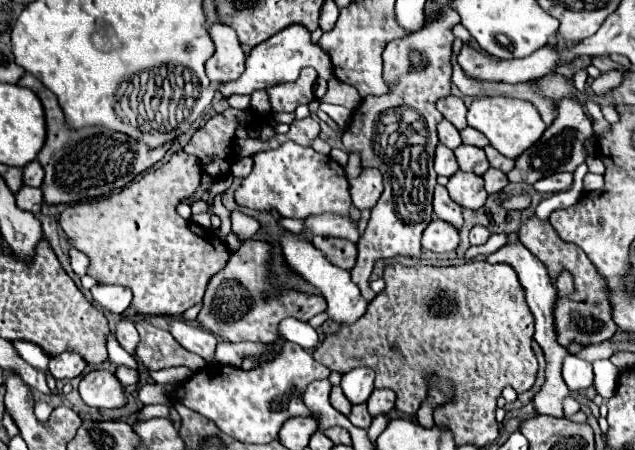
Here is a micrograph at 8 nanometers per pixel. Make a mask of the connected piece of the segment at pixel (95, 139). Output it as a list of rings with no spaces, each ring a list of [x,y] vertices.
[[[25,74],[17,84],[33,90],[39,96],[45,110],[47,138],[37,154],[37,160],[45,170],[41,192],[47,204],[75,204],[89,198],[107,196],[109,192],[123,188],[135,176],[139,176],[155,162],[159,162],[169,148],[169,144],[163,144],[151,150],[145,144],[139,144],[137,140],[131,140],[129,136],[123,136],[121,132],[111,132],[107,128],[81,128],[81,130],[65,128],[67,124],[63,112],[51,90],[47,90],[31,74]]]

